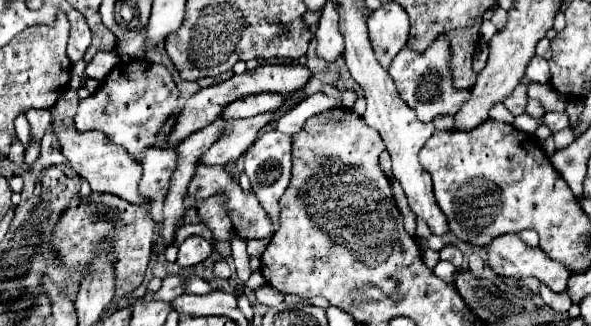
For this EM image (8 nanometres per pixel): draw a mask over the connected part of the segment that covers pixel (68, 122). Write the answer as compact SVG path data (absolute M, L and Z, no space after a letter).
M67 88L63 92L63 96L57 100L57 104L51 108L53 114L53 132L59 140L61 152L67 158L67 162L73 166L73 170L89 182L93 192L99 194L113 194L113 196L121 196L127 202L133 204L145 204L143 198L139 196L139 176L143 172L141 162L133 160L127 152L123 152L123 148L119 148L117 144L111 144L111 140L107 140L107 136L103 136L103 132L79 132L75 128L75 108L67 108L67 100L79 100L77 92Z

